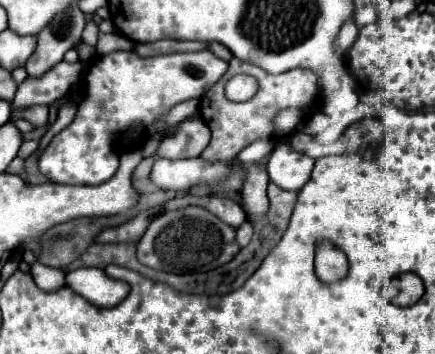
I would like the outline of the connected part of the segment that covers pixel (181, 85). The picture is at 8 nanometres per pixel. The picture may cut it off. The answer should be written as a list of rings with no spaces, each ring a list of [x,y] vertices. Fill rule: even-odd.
[[[114,51],[98,57],[84,77],[84,99],[78,103],[74,121],[62,129],[44,149],[38,169],[52,183],[100,185],[119,167],[118,150],[124,139],[140,140],[150,125],[158,123],[168,109],[186,99],[202,97],[228,69],[228,63],[210,51],[140,57],[134,51]],[[118,133],[122,139],[112,139]]]

